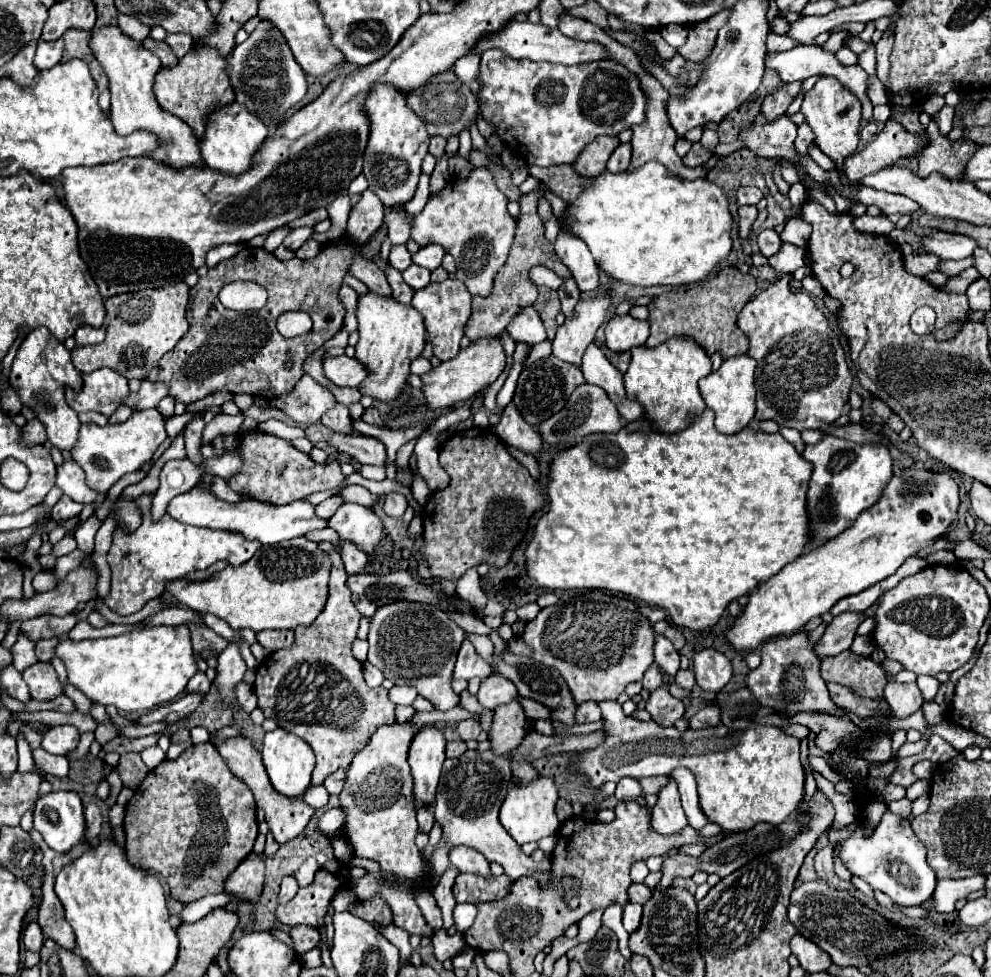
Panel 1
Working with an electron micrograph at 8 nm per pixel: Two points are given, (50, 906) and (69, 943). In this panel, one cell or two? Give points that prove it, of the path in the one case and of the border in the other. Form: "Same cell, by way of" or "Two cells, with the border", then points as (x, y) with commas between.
Same cell, by way of (53, 925)

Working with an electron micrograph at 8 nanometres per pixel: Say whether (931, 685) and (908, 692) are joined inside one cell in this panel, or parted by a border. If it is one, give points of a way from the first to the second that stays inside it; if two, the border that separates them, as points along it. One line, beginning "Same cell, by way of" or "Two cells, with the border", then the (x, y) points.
Two cells, with the border (916, 682), (917, 686), (919, 686), (919, 688), (921, 689), (924, 701)

